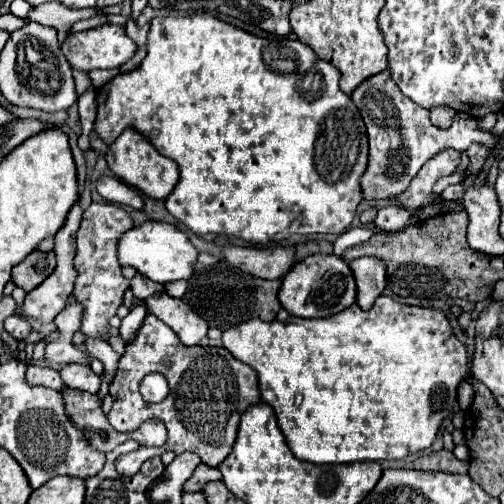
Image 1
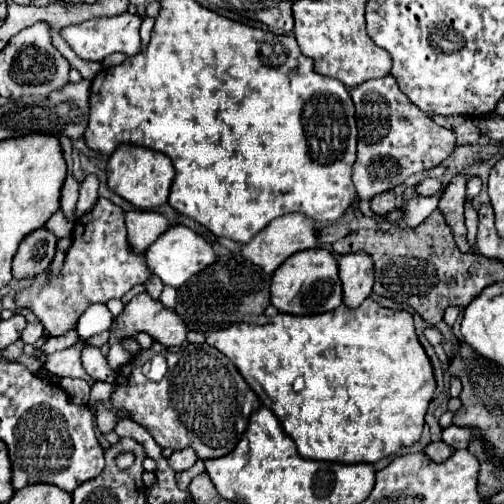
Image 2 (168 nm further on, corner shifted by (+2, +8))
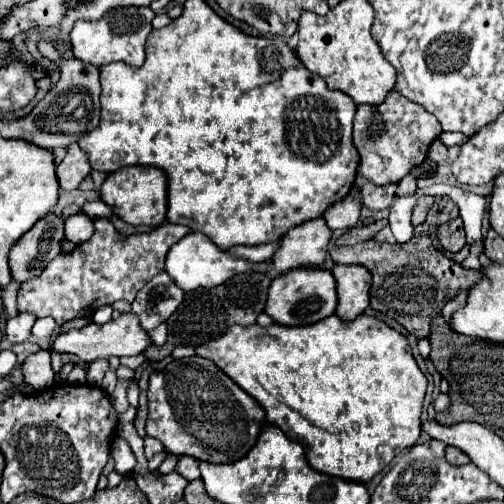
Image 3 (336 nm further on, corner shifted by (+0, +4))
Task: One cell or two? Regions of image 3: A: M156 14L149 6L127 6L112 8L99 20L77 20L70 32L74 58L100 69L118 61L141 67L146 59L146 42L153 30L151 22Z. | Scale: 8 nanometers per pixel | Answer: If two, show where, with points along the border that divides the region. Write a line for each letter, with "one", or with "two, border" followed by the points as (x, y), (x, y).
A: one

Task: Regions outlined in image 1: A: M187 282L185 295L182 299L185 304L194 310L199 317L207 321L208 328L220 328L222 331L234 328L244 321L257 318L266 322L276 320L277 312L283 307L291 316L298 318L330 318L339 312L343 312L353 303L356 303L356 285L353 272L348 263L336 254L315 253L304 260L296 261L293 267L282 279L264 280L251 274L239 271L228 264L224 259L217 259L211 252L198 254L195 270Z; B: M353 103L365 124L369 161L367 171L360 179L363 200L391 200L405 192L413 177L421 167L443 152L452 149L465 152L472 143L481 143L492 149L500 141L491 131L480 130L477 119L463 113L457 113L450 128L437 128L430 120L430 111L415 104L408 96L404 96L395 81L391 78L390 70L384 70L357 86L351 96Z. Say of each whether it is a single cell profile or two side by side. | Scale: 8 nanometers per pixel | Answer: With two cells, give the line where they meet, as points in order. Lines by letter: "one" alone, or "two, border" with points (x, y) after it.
A: two, border (281, 279), (277, 298), (282, 306)
B: one

